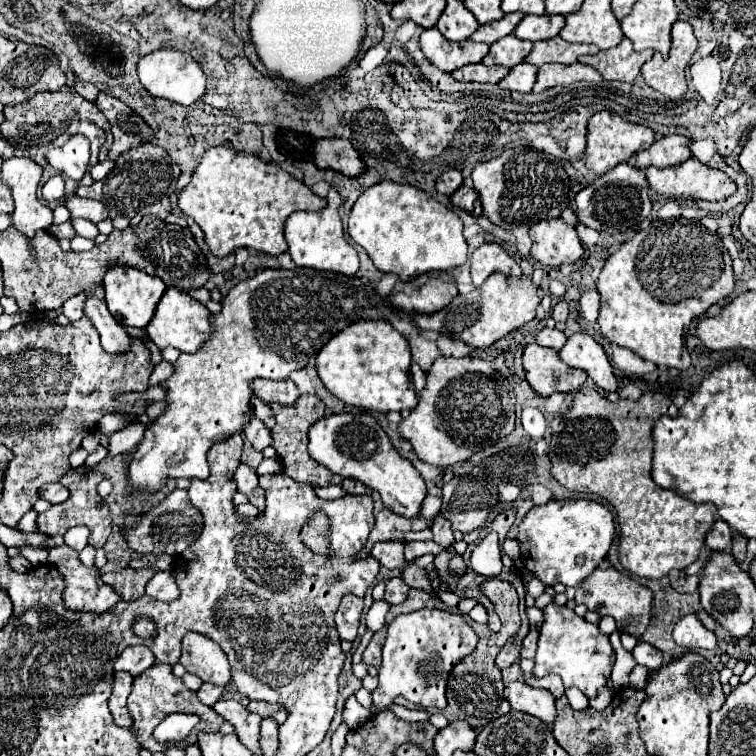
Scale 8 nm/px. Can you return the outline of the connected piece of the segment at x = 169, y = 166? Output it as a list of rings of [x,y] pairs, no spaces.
[[[144,143],[122,153],[116,159],[114,169],[102,181],[94,181],[90,187],[80,187],[76,193],[80,197],[102,201],[108,207],[108,217],[124,215],[132,219],[136,213],[140,213],[140,215],[156,215],[160,219],[166,219],[172,213],[170,195],[176,191],[178,177],[180,177],[178,163],[172,163],[162,147]]]

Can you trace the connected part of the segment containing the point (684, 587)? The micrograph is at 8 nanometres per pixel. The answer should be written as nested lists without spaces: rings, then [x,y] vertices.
[[[688,575],[688,577],[678,577],[672,581],[674,589],[680,591],[680,593],[694,593],[698,591],[698,585],[700,585],[700,575]]]

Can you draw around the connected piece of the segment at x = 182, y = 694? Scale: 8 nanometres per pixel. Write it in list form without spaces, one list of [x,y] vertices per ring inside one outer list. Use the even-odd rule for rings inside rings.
[[[170,665],[150,667],[150,669],[144,671],[140,677],[134,679],[134,687],[132,687],[132,693],[130,693],[130,697],[128,697],[128,709],[130,709],[132,717],[134,717],[132,727],[140,733],[140,743],[142,743],[142,747],[150,749],[152,753],[158,751],[158,741],[154,741],[152,731],[154,731],[154,727],[156,727],[168,713],[178,711],[178,713],[194,713],[194,715],[198,715],[198,717],[200,717],[200,723],[198,723],[198,727],[194,729],[194,733],[196,733],[196,731],[216,733],[216,731],[220,731],[220,725],[224,723],[224,717],[220,717],[212,707],[200,703],[194,691],[186,689],[184,681],[172,673],[172,667],[170,667]]]

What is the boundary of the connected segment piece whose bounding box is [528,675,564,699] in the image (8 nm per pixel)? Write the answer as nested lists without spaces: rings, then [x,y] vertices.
[[[546,675],[546,677],[542,677],[542,679],[534,677],[534,679],[530,679],[528,683],[530,683],[532,687],[548,689],[548,691],[554,695],[554,699],[560,699],[560,697],[564,695],[564,685],[562,685],[562,679],[560,679],[558,675]]]

